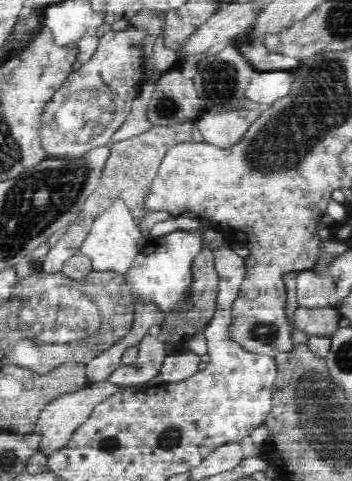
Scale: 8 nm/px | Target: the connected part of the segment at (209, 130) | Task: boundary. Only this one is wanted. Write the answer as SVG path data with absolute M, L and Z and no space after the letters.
M232 110L232 112L202 112L193 123L206 142L221 149L238 144L260 116L260 110Z

